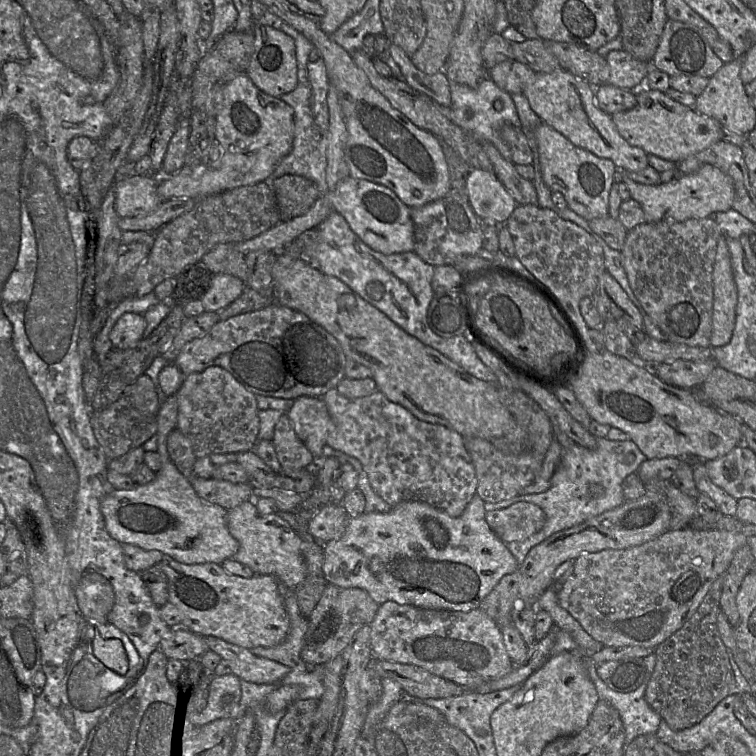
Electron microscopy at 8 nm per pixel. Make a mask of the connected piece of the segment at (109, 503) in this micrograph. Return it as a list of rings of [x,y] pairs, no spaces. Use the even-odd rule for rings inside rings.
[[[177,393],[166,397],[164,402],[162,402],[161,408],[158,413],[158,432],[157,432],[158,433],[158,451],[157,452],[161,456],[162,468],[160,469],[160,471],[156,473],[156,477],[152,482],[145,484],[145,485],[135,485],[134,488],[130,490],[113,490],[110,494],[108,494],[103,499],[101,503],[101,511],[104,516],[107,531],[114,539],[119,541],[121,544],[131,544],[131,545],[138,546],[145,550],[159,550],[163,552],[164,554],[168,555],[170,558],[173,558],[177,561],[180,561],[186,564],[203,564],[203,563],[234,564],[234,563],[237,563],[238,561],[245,561],[246,555],[248,553],[248,542],[239,528],[239,524],[237,520],[237,512],[203,500],[195,491],[190,480],[181,473],[181,471],[177,468],[177,466],[171,460],[168,450],[167,450],[166,439],[167,439],[167,436],[175,429],[178,429]]]

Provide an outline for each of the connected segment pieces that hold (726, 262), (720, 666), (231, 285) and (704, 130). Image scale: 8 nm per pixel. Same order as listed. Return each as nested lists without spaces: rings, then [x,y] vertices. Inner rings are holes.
[[[724,237],[717,253],[715,330],[713,346],[733,342],[738,321],[738,289],[730,254],[730,241]]]
[[[724,577],[712,585],[696,613],[662,644],[655,648],[657,661],[646,685],[644,698],[674,731],[693,727],[705,719],[730,695],[740,695],[729,659],[717,627]]]
[[[215,274],[209,288],[201,297],[206,312],[219,312],[238,299],[248,285],[230,274]]]
[[[647,87],[647,88],[643,89],[642,91],[631,91],[631,92],[636,92],[639,96],[639,105],[638,105],[637,109],[625,116],[616,117],[620,123],[621,129],[622,129],[625,137],[631,144],[641,147],[660,158],[664,158],[664,159],[670,160],[672,162],[678,162],[678,161],[683,160],[691,155],[694,155],[694,154],[708,148],[712,144],[722,140],[723,125],[718,120],[708,117],[708,116],[705,116],[703,114],[701,114],[699,111],[695,111],[695,110],[691,109],[690,107],[686,106],[685,104],[683,104],[683,103],[677,101],[676,99],[674,99],[673,97],[671,97],[669,94],[659,92],[657,90],[652,89],[651,87]]]

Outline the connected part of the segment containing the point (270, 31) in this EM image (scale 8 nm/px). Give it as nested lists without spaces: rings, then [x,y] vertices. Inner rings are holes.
[[[256,23],[253,28],[254,52],[250,57],[246,75],[255,86],[269,96],[284,100],[300,89],[296,45],[293,37],[269,25]]]

